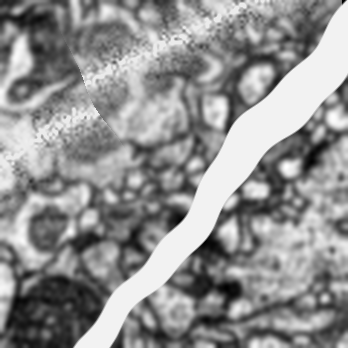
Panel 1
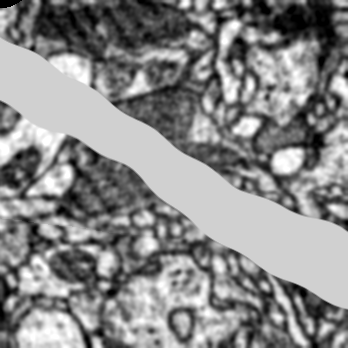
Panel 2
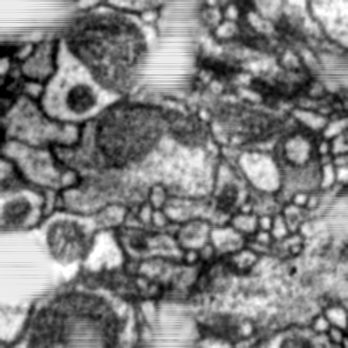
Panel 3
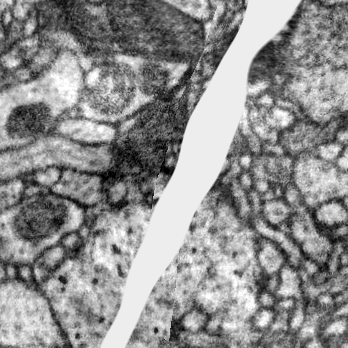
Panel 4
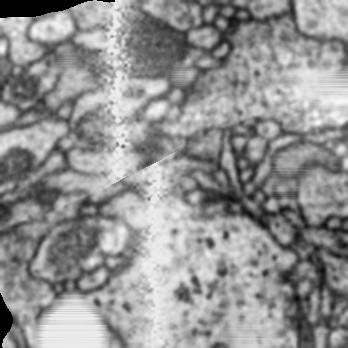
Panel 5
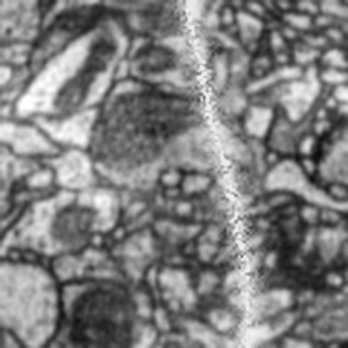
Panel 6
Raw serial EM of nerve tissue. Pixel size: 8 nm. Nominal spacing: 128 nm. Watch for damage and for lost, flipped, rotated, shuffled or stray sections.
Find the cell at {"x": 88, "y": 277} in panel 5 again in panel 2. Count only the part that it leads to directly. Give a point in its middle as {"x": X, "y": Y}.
{"x": 86, "y": 309}

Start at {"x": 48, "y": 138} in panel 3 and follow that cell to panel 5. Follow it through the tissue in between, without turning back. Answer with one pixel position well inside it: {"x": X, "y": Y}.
{"x": 91, "y": 162}

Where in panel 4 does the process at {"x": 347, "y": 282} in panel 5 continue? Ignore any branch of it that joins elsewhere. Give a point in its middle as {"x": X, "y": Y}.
{"x": 305, "y": 232}

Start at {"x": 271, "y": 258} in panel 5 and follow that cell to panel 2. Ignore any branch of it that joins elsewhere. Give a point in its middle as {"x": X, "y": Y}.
{"x": 137, "y": 319}

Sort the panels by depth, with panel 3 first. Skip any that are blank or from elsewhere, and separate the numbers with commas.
3, 1, 6, 2, 4, 5

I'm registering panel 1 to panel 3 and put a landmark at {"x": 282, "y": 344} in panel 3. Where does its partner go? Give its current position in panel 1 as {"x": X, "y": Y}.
{"x": 272, "y": 300}

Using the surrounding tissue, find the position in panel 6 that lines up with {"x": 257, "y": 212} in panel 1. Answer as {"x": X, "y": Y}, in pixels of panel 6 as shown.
{"x": 279, "y": 203}

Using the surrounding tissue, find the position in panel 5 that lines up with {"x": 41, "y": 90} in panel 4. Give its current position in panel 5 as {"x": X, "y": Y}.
{"x": 43, "y": 126}

